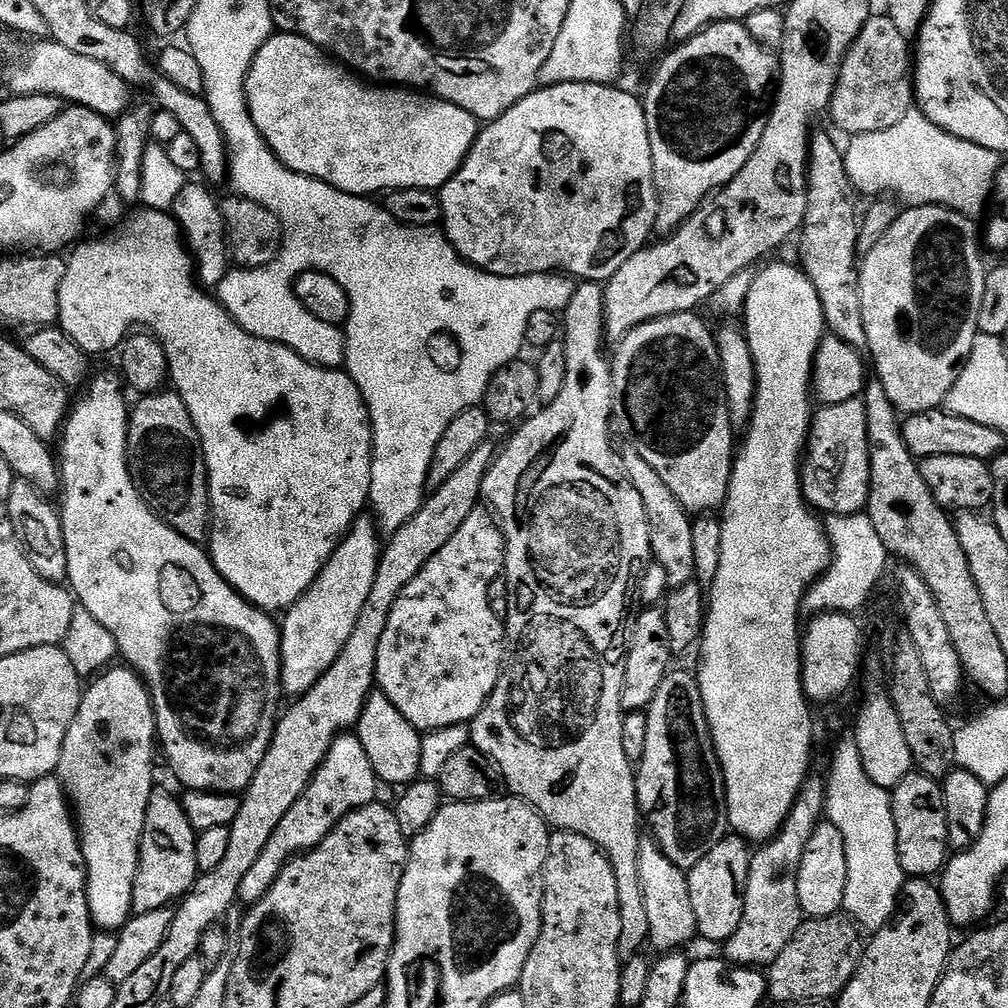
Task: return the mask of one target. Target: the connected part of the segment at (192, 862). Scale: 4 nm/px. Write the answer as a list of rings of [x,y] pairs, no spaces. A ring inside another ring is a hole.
[[[153,787],[150,802],[146,806],[146,822],[140,839],[140,861],[134,878],[134,894],[132,895],[133,909],[147,910],[169,907],[173,902],[179,901],[185,892],[192,889],[192,883],[195,882],[198,875],[196,867],[197,835],[196,829],[190,826],[190,818],[186,818],[186,810],[181,797],[175,796],[168,788]]]

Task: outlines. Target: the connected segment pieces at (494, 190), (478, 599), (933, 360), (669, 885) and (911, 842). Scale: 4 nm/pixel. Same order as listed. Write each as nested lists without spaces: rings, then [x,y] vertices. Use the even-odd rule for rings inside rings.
[[[555,84],[549,88],[537,87],[536,91],[522,98],[510,110],[506,110],[506,114],[485,123],[479,129],[474,146],[462,166],[439,188],[438,195],[444,235],[456,248],[456,253],[475,268],[495,276],[529,276],[559,270],[580,282],[607,282],[616,273],[618,266],[626,262],[626,258],[630,258],[639,248],[649,243],[656,226],[654,166],[641,97],[623,92],[620,86],[606,84]]]
[[[477,506],[470,514],[470,518],[466,518],[466,522],[462,522],[462,526],[458,526],[458,534],[454,534],[454,538],[450,538],[450,542],[446,542],[446,546],[442,546],[442,550],[438,550],[438,554],[434,554],[434,558],[430,558],[430,562],[426,562],[426,566],[407,584],[402,590],[400,597],[394,602],[394,608],[390,610],[390,618],[386,618],[386,628],[382,630],[382,642],[378,642],[378,658],[376,659],[376,683],[375,687],[386,694],[386,698],[390,698],[394,702],[394,706],[398,706],[398,710],[402,710],[402,714],[419,730],[422,734],[436,732],[439,728],[452,726],[454,724],[468,724],[483,708],[485,702],[490,698],[490,694],[496,689],[500,682],[500,673],[506,664],[506,624],[502,616],[495,613],[491,608],[491,602],[488,595],[490,594],[490,584],[502,576],[504,570],[504,529],[500,527],[497,517],[493,515],[487,507]]]
[[[927,204],[921,208],[912,206],[901,211],[898,222],[894,222],[894,226],[890,226],[890,230],[886,230],[882,242],[878,242],[878,246],[874,246],[869,252],[863,253],[862,259],[859,261],[862,322],[866,326],[866,338],[870,342],[872,351],[871,363],[876,363],[874,376],[875,379],[880,380],[882,389],[886,390],[886,397],[890,398],[890,402],[901,413],[925,412],[931,408],[941,407],[976,341],[978,310],[982,306],[982,290],[986,286],[986,267],[984,268],[984,260],[980,257],[979,244],[982,244],[982,240],[978,235],[978,228],[976,232],[976,228],[972,224],[975,223],[969,217],[963,216],[961,212],[955,212],[953,208],[941,208],[939,204]]]
[[[652,838],[645,839],[638,854],[638,874],[642,878],[642,894],[646,902],[646,918],[650,922],[648,940],[656,950],[676,950],[697,935],[694,906],[690,906],[690,890],[685,869],[666,856]]]
[[[919,770],[909,771],[891,789],[894,830],[898,838],[898,862],[912,878],[932,878],[950,859],[946,830],[946,802],[941,781]]]

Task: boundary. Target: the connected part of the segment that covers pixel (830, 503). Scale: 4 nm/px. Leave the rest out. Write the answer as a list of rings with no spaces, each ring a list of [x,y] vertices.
[[[863,399],[825,404],[815,409],[812,426],[808,429],[806,451],[802,457],[800,484],[804,488],[805,500],[817,513],[849,516],[867,509],[870,494],[870,453],[867,450],[866,406]]]

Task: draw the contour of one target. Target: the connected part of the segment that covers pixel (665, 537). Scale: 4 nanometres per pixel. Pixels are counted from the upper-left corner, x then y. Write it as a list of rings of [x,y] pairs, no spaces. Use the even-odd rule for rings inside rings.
[[[631,442],[625,443],[618,452],[618,459],[623,467],[629,482],[638,490],[642,502],[646,506],[646,518],[650,526],[650,546],[654,560],[661,564],[666,570],[666,578],[672,588],[682,586],[694,579],[696,567],[694,566],[694,530],[692,529],[693,517],[688,509],[674,498],[670,486],[658,478],[658,470],[638,454],[638,450]]]

